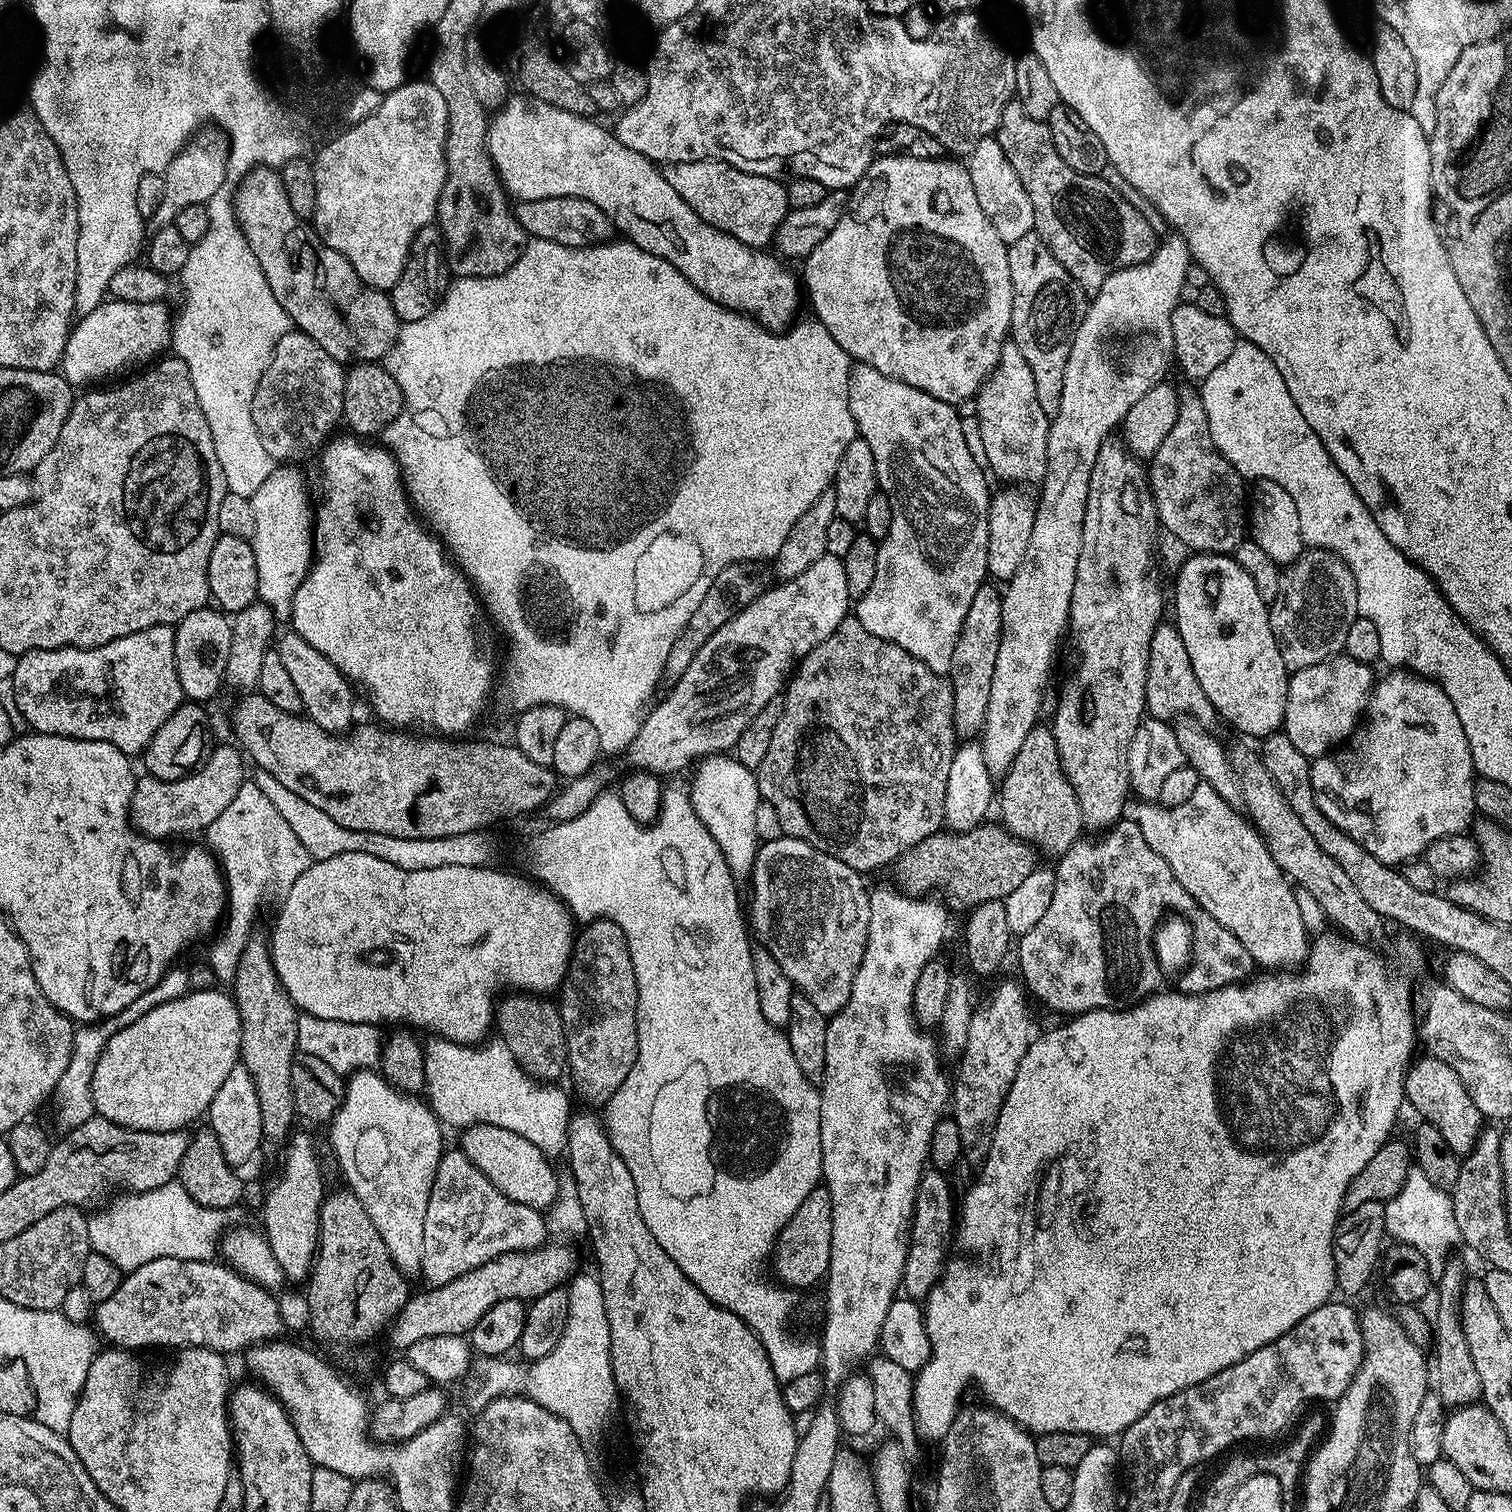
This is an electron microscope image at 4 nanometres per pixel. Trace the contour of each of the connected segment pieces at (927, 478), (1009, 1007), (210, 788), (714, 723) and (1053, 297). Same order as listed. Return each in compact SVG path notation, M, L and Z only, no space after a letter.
M857 363L853 367L848 393L850 394L850 414L854 414L859 439L864 440L866 446L870 446L870 451L874 453L876 482L879 491L890 498L890 506L892 507L890 534L886 534L886 538L879 541L878 570L874 574L874 583L870 586L870 590L866 590L864 596L855 601L854 615L860 619L862 626L866 626L866 630L870 630L870 634L874 634L886 642L894 642L898 646L902 646L902 650L906 650L911 656L918 658L926 666L930 666L930 670L941 674L951 673L950 658L954 658L954 646L958 646L958 638L962 630L962 622L966 618L966 610L970 610L970 602L974 602L974 594L978 590L978 586L982 586L988 576L989 477L986 475L977 453L972 452L970 446L966 444L965 435L962 432L961 413L956 413L959 411L953 405L942 402L914 386L906 386L906 382L898 382L894 378L874 370L868 364L862 363Z
M1012 980L1002 981L992 997L977 1007L970 1019L969 1037L958 1056L960 1069L956 1076L954 1072L950 1116L958 1126L958 1138L962 1138L967 1159L972 1159L976 1166L988 1157L998 1114L1034 1036L1028 1021L1028 1004L1024 1001L1025 989L1017 981L1016 984Z
M224 744L221 748L213 747L207 753L206 759L195 770L188 775L177 780L159 780L147 774L141 775L136 782L136 788L132 792L132 802L130 805L130 824L141 836L149 838L168 838L164 836L184 836L187 832L203 833L234 802L234 794L246 782L244 776L245 757L242 755L239 747Z
M826 554L822 558L818 558L818 562L814 562L814 566L810 566L810 570L802 570L802 574L798 574L798 578L777 583L769 588L754 602L750 602L750 606L746 606L734 618L730 618L730 622L726 622L726 626L722 626L714 634L710 634L710 638L706 638L706 642L702 642L702 650L698 650L698 654L694 654L694 662L690 662L690 666L686 666L686 674L679 676L671 685L672 689L669 690L668 697L653 712L651 709L641 719L638 734L634 738L634 742L626 749L626 757L628 756L629 762L632 763L631 767L641 772L654 772L657 776L664 778L667 777L667 772L680 772L687 764L689 766L695 765L706 756L724 754L735 749L742 730L746 730L746 726L750 726L750 722L759 714L762 706L766 706L771 700L777 699L778 693L785 687L789 677L793 675L794 663L797 658L802 658L810 650L814 650L814 646L818 646L818 642L826 642L826 638L830 638L830 634L834 634L834 630L838 630L838 626L844 620L844 617L849 615L849 612L850 597L846 586L846 570L844 569L843 559L839 556Z
M1036 231L1018 238L1018 242L1008 245L1010 258L1010 282L1012 283L1012 326L1010 329L1011 343L1022 350L1022 358L1034 373L1034 387L1038 394L1038 402L1048 417L1058 414L1058 405L1062 402L1062 378L1066 378L1066 358L1070 358L1070 346L1074 342L1074 334L1084 317L1086 294L1074 282L1074 278L1054 258L1050 246L1042 242Z

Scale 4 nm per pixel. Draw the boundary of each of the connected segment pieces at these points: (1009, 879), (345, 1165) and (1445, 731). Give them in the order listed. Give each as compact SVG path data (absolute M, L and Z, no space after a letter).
M985 822L977 828L971 828L965 832L941 830L930 838L922 838L922 842L918 842L918 846L914 846L898 861L900 876L904 879L905 884L903 887L912 894L926 894L929 893L926 891L930 888L944 888L945 894L948 895L947 903L953 909L956 907L968 910L982 902L1005 900L1029 874L1034 874L1034 870L1038 867L1038 860L1036 860L1038 852L1033 845L1028 844L1025 840L1020 840L999 823L996 824Z
M356 1070L347 1077L344 1100L331 1118L331 1128L332 1152L348 1179L347 1187L356 1195L358 1202L362 1202L366 1214L370 1214L370 1222L374 1222L374 1230L378 1230L382 1242L386 1242L390 1258L394 1258L405 1276L415 1277L422 1266L422 1226L426 1218L426 1202L430 1202L434 1174L438 1174L438 1162L446 1151L445 1129L419 1095L400 1091L376 1070Z
M1392 670L1387 674L1389 676L1384 676L1381 680L1379 677L1375 681L1372 699L1369 700L1366 709L1367 719L1357 727L1350 737L1352 748L1345 747L1343 750L1333 751L1329 755L1315 757L1311 761L1312 788L1316 791L1317 806L1323 810L1330 822L1339 826L1346 834L1350 834L1350 838L1354 838L1354 842L1358 842L1370 854L1374 854L1374 858L1378 858L1378 862L1400 866L1405 862L1417 859L1434 841L1441 840L1444 836L1458 836L1469 831L1470 825L1477 815L1474 796L1476 768L1472 765L1470 742L1466 742L1466 730L1462 730L1462 722L1454 710L1454 702L1450 702L1450 698L1446 698L1444 691L1433 680L1425 680L1424 677L1418 676L1414 672Z

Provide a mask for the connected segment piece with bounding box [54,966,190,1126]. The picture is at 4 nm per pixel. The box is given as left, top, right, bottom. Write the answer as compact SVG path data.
M169 967L168 971L164 973L164 977L149 992L134 998L134 1002L130 1002L130 1006L126 1006L118 1014L105 1016L104 1019L95 1022L85 1023L73 1031L70 1066L66 1066L66 1071L62 1074L54 1093L55 1099L60 1099L60 1118L65 1123L64 1125L75 1126L88 1120L92 1103L92 1073L90 1070L100 1057L102 1038L113 1036L118 1029L130 1026L130 1022L142 1018L142 1014L146 1014L156 1005L165 1004L167 1000L173 1000L179 996L188 995L190 991L188 972L184 968L176 967Z

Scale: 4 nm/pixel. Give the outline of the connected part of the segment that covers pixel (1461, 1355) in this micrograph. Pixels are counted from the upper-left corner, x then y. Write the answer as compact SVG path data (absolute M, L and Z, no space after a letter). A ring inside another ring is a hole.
M1455 1258L1449 1259L1442 1270L1442 1274L1438 1279L1438 1287L1434 1292L1434 1300L1436 1296L1436 1364L1434 1360L1434 1384L1438 1387L1438 1393L1441 1402L1446 1406L1467 1406L1477 1403L1483 1397L1482 1378L1478 1378L1478 1369L1474 1366L1474 1357L1470 1354L1470 1342L1466 1342L1466 1334L1462 1324L1462 1311L1464 1293L1466 1285L1464 1285L1464 1264Z

